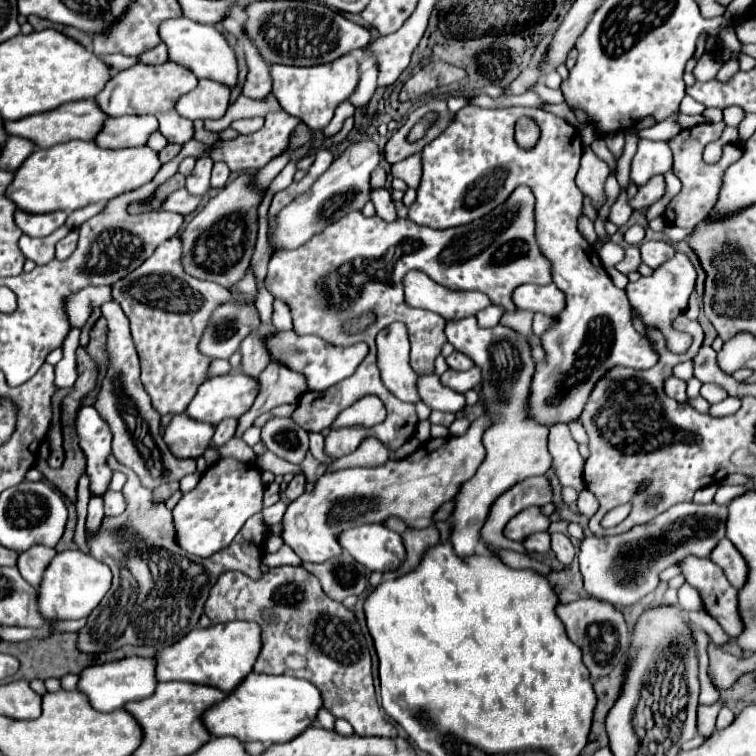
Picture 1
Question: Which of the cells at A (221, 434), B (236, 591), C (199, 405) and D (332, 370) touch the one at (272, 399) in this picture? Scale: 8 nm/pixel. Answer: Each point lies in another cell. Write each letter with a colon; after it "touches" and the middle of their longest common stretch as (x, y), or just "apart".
A: touches (236, 427)
B: apart
C: touches (254, 399)
D: touches (294, 371)

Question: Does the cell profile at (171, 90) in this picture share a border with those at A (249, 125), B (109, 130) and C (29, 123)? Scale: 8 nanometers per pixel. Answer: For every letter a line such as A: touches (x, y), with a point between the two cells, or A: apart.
A: apart
B: touches (138, 115)
C: touches (100, 108)

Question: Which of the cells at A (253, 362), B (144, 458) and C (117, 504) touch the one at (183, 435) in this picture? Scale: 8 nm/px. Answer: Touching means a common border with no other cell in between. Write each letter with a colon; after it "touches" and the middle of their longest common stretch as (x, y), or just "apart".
A: apart
B: touches (171, 452)
C: apart

